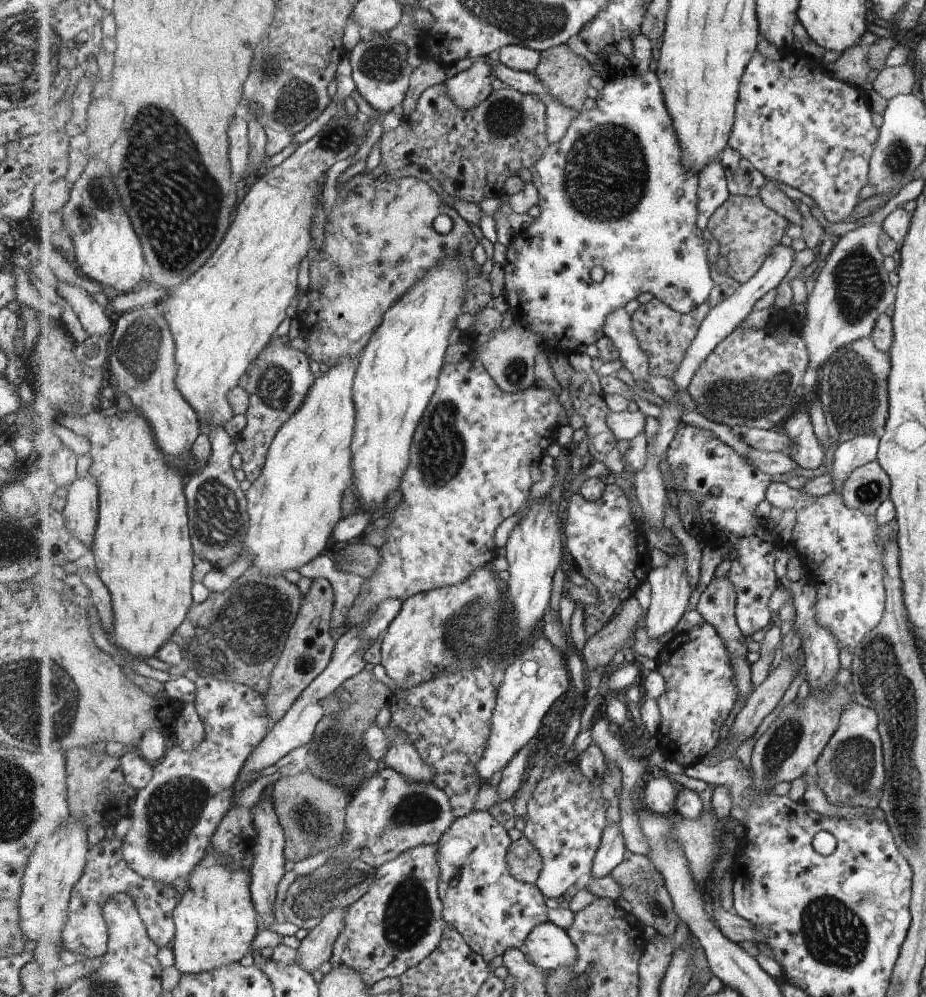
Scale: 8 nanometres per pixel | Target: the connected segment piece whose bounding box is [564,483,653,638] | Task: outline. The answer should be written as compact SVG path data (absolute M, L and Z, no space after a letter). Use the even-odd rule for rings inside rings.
M608 484L605 494L599 500L587 500L583 494L575 492L569 501L568 512L564 515L564 536L566 547L575 560L575 568L596 586L599 599L603 603L587 605L584 612L583 628L587 638L597 634L617 614L621 605L635 594L635 590L645 580L649 581L650 569L653 568L653 560L650 559L650 548L646 542L642 524L633 516L633 504L629 504L627 494L621 486Z

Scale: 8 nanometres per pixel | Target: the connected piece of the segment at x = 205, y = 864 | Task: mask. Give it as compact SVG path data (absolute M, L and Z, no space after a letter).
M209 850L196 870L191 872L187 890L179 896L173 920L176 924L176 935L171 947L176 956L176 967L185 974L211 972L221 966L241 962L249 952L253 952L255 936L259 934L259 914L253 904L252 873L249 869L239 870L225 864L223 854Z

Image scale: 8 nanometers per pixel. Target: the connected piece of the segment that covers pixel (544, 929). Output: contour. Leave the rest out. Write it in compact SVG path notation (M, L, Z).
M549 920L536 926L524 945L527 956L543 970L575 966L579 960L577 946L569 933Z

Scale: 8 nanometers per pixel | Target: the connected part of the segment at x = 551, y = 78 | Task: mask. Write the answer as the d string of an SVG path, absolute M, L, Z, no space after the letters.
M567 43L542 55L534 71L565 106L581 111L589 106L589 80L596 71L581 55L567 51Z

